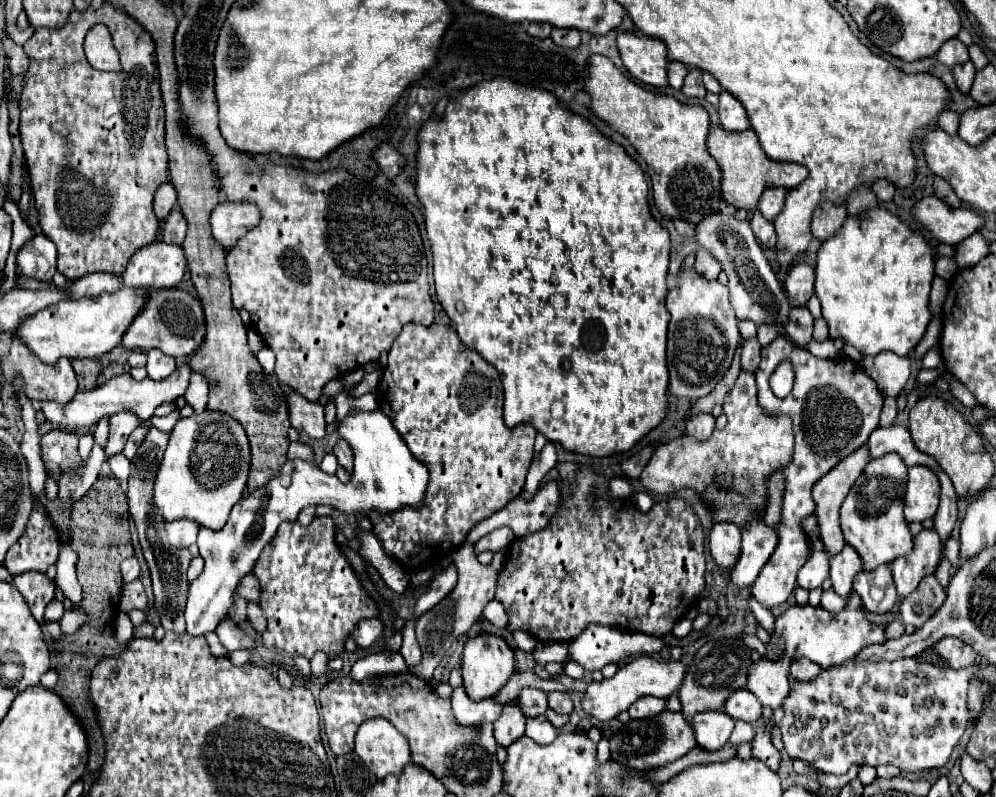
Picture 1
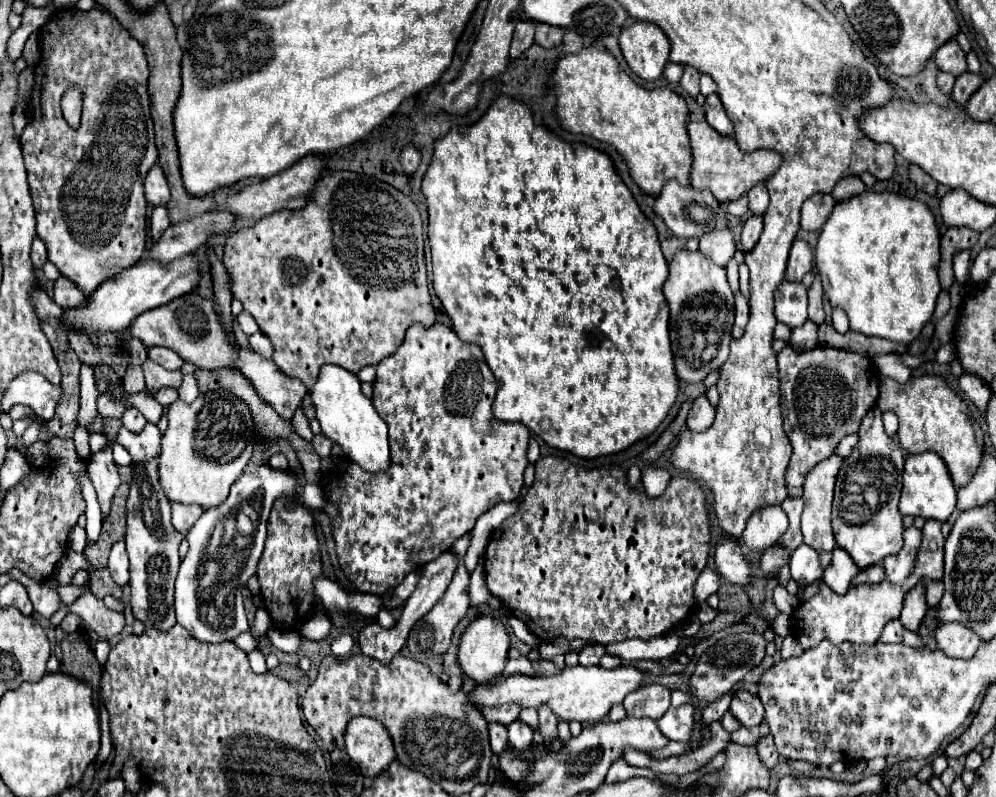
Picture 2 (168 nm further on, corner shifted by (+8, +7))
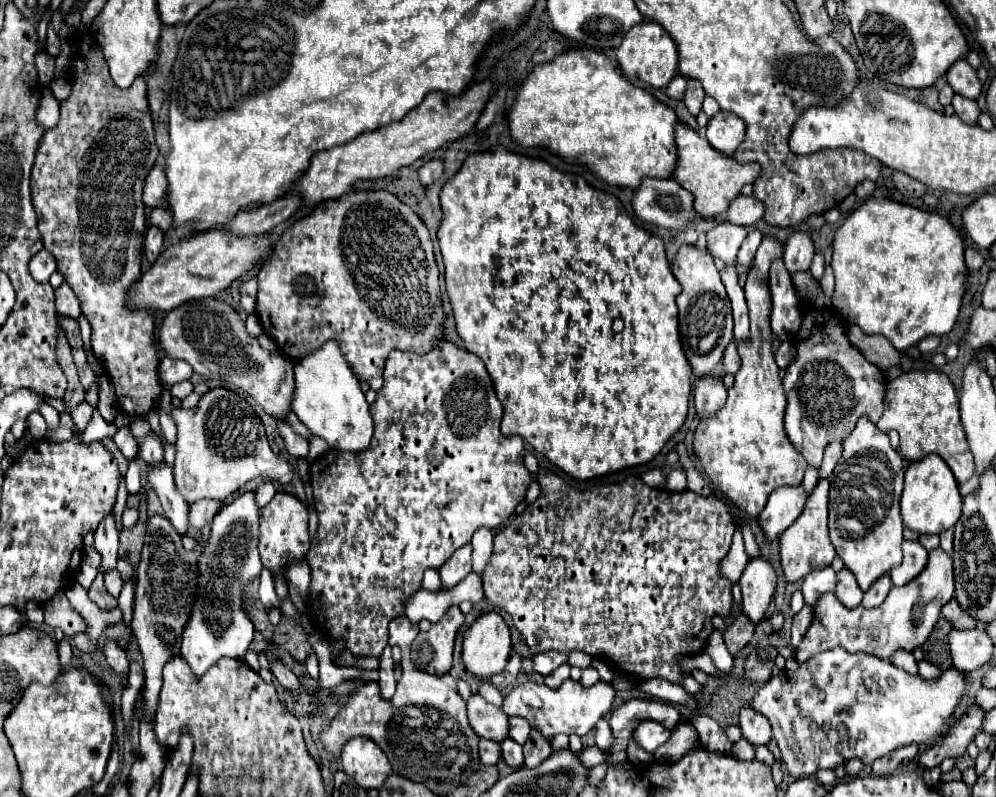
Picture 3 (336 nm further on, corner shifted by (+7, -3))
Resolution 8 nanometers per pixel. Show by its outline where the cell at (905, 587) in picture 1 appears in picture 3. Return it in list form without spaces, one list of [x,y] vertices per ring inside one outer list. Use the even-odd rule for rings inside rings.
[[[905,540],[903,542],[903,562],[901,566],[889,572],[891,582],[895,586],[905,586],[925,568],[925,562],[927,562],[927,550],[917,540],[911,540],[911,542]]]

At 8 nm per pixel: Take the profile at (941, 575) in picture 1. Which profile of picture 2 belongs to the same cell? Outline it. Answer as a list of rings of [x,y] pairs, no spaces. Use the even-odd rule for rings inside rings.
[[[932,582],[932,584],[928,586],[928,590],[926,590],[926,602],[928,602],[928,606],[930,606],[930,608],[938,606],[940,600],[942,600],[942,594],[944,594],[942,582],[936,582],[936,584]]]

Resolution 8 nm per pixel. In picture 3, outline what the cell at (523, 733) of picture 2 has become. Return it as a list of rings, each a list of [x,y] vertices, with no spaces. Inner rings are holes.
[[[505,738],[505,740],[501,742],[501,756],[503,756],[503,760],[505,760],[509,766],[513,766],[513,768],[523,766],[523,746],[517,744],[517,742],[511,740],[511,738]]]

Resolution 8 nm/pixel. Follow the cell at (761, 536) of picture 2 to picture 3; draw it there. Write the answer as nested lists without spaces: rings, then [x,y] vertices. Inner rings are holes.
[[[801,486],[797,488],[785,488],[785,490],[775,490],[763,512],[757,516],[759,528],[763,530],[763,536],[767,542],[773,542],[779,534],[783,534],[791,522],[801,514],[803,504],[807,502],[805,492]]]

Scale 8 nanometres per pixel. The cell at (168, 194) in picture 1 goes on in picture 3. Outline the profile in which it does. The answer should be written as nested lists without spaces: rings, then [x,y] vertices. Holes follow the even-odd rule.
[[[153,166],[153,170],[145,178],[143,202],[149,208],[161,208],[165,204],[165,194],[167,194],[167,178],[165,178],[165,172],[159,166]]]

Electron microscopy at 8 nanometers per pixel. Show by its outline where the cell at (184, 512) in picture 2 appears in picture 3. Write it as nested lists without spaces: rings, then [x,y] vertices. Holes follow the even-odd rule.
[[[201,500],[189,506],[189,528],[191,530],[201,530],[203,526],[207,526],[213,520],[213,514],[217,514],[217,510],[223,506],[223,502],[209,502],[209,500]]]

